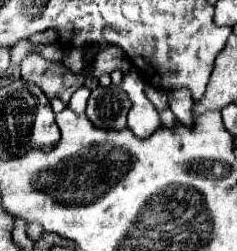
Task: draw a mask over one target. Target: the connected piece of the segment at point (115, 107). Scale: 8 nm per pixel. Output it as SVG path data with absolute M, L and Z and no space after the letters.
M97 86L87 102L87 118L97 128L123 130L127 128L127 112L131 110L131 100L121 86Z

